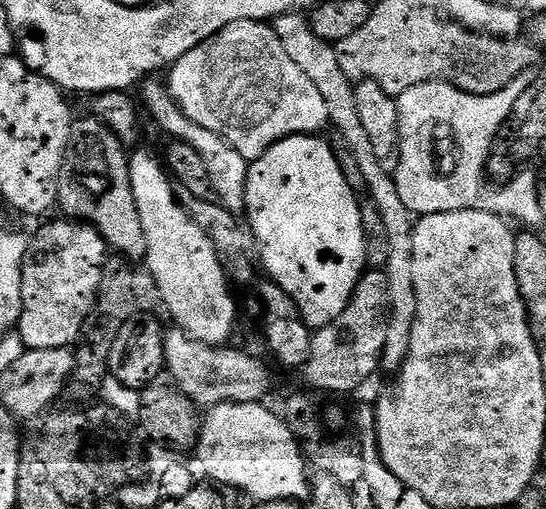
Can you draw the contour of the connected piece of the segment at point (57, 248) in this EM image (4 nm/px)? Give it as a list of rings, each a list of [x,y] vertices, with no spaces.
[[[75,220],[48,222],[36,235],[28,239],[22,276],[22,304],[24,311],[18,325],[18,333],[29,350],[71,347],[72,341],[83,335],[88,314],[102,280],[104,266],[110,257],[110,247],[93,226]]]

